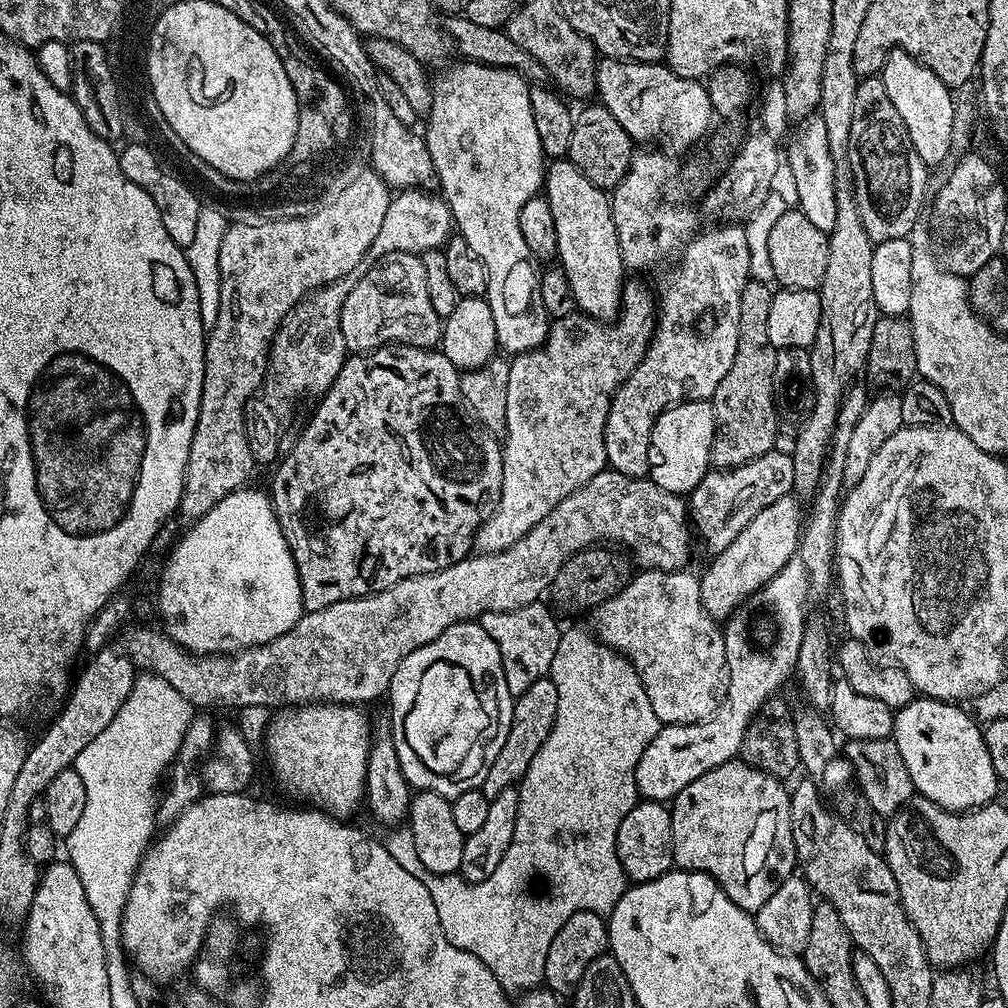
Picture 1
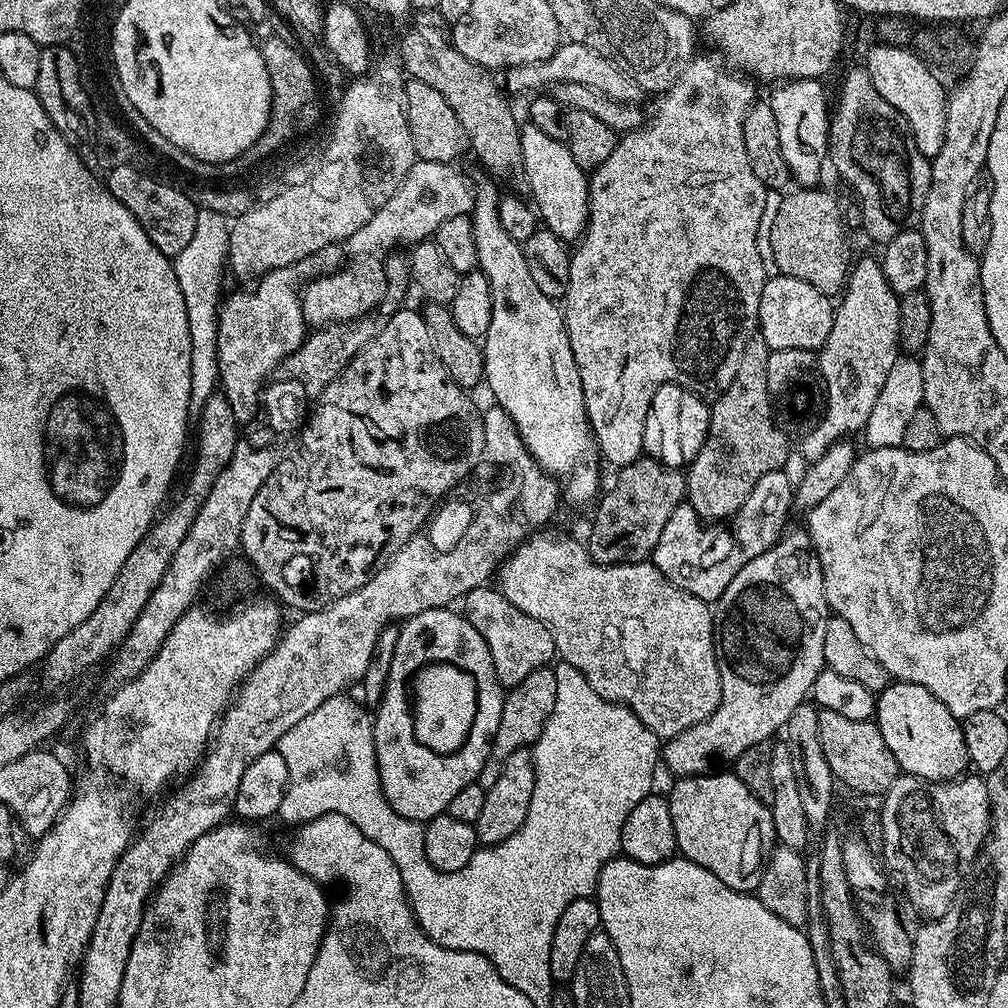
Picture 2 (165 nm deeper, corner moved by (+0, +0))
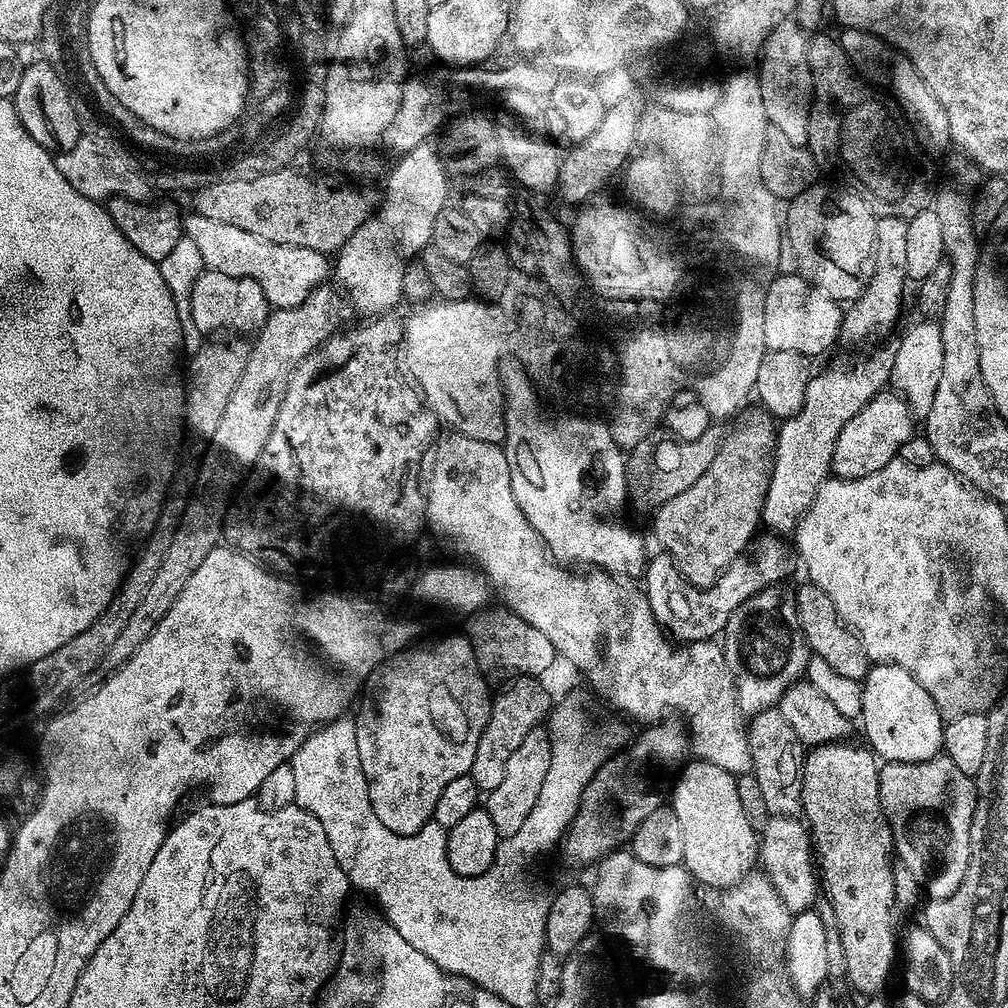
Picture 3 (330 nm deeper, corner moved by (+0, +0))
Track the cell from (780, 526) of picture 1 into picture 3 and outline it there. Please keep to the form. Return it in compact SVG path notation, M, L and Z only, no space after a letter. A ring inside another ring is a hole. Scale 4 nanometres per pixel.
M895 391L879 392L846 426L842 426L842 434L838 434L838 442L834 442L831 475L841 480L857 480L866 474L874 474L874 470L882 470L886 462L897 459L902 442L914 435L914 417L904 401Z

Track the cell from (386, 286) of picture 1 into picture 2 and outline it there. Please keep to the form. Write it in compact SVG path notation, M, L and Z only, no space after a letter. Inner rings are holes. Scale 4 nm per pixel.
M366 256L353 259L345 263L332 272L325 272L323 276L318 276L314 280L309 280L302 289L302 299L304 302L304 319L309 325L316 326L323 322L325 325L340 324L344 321L358 320L367 317L385 299L388 278L385 272L385 261L375 256Z

